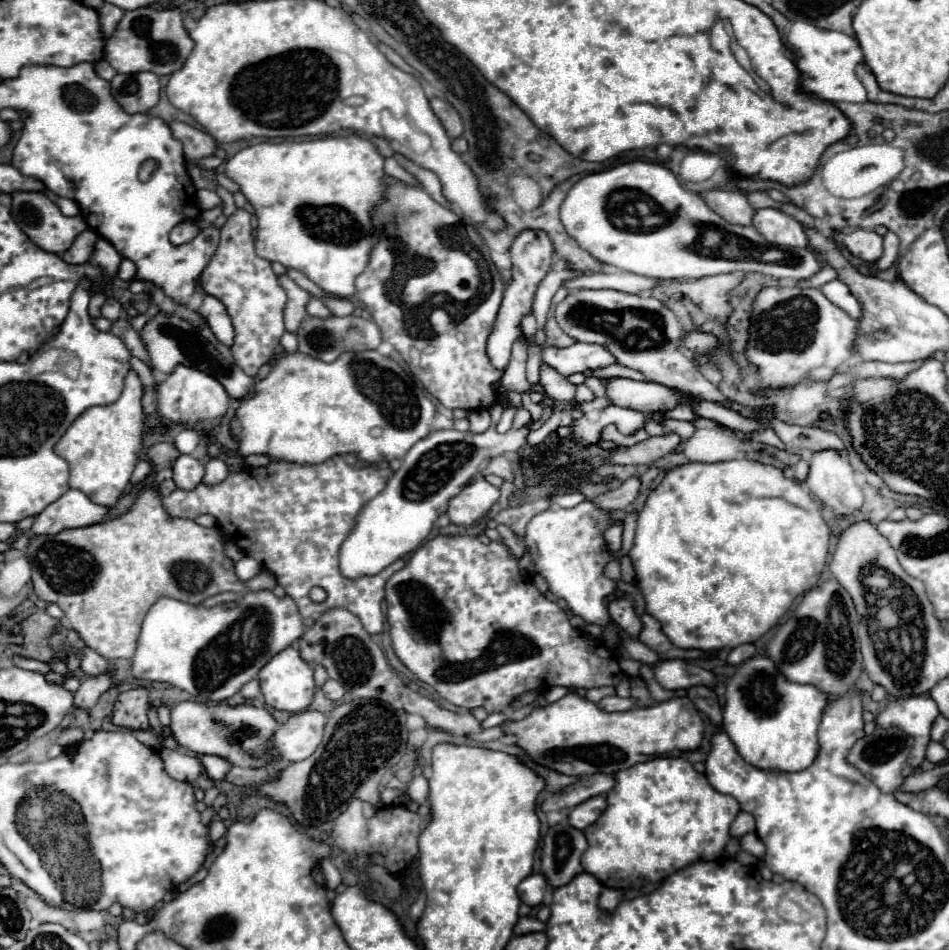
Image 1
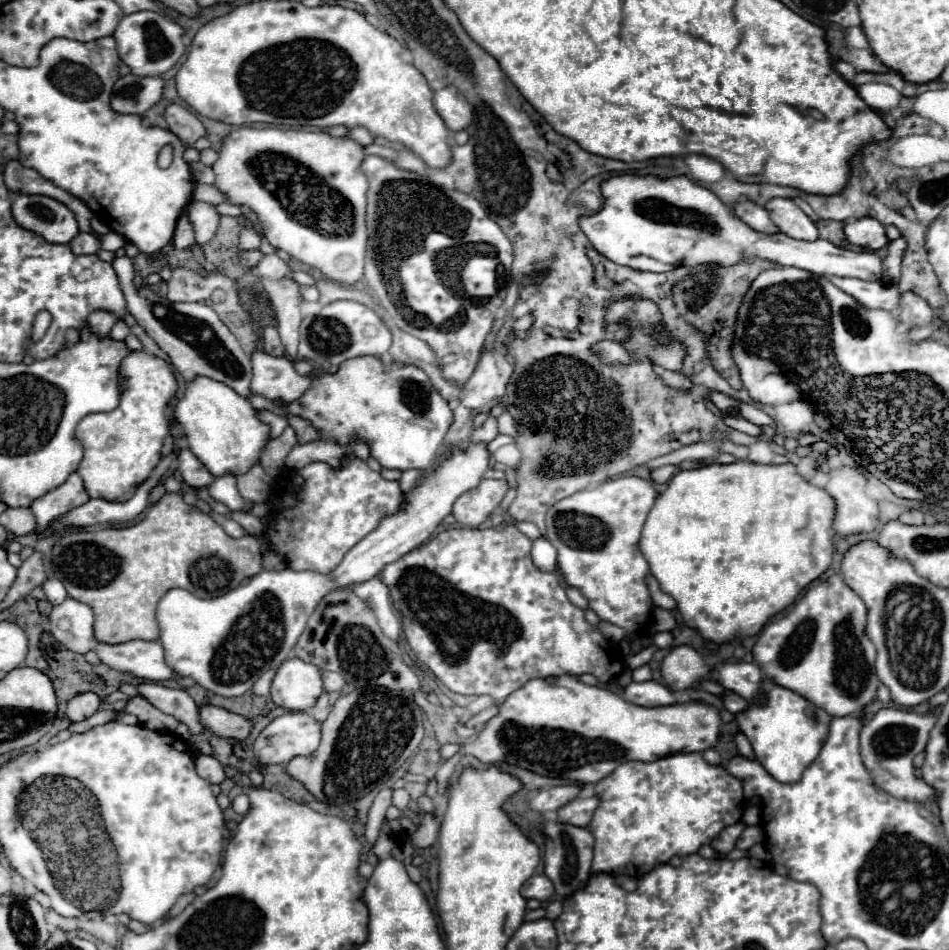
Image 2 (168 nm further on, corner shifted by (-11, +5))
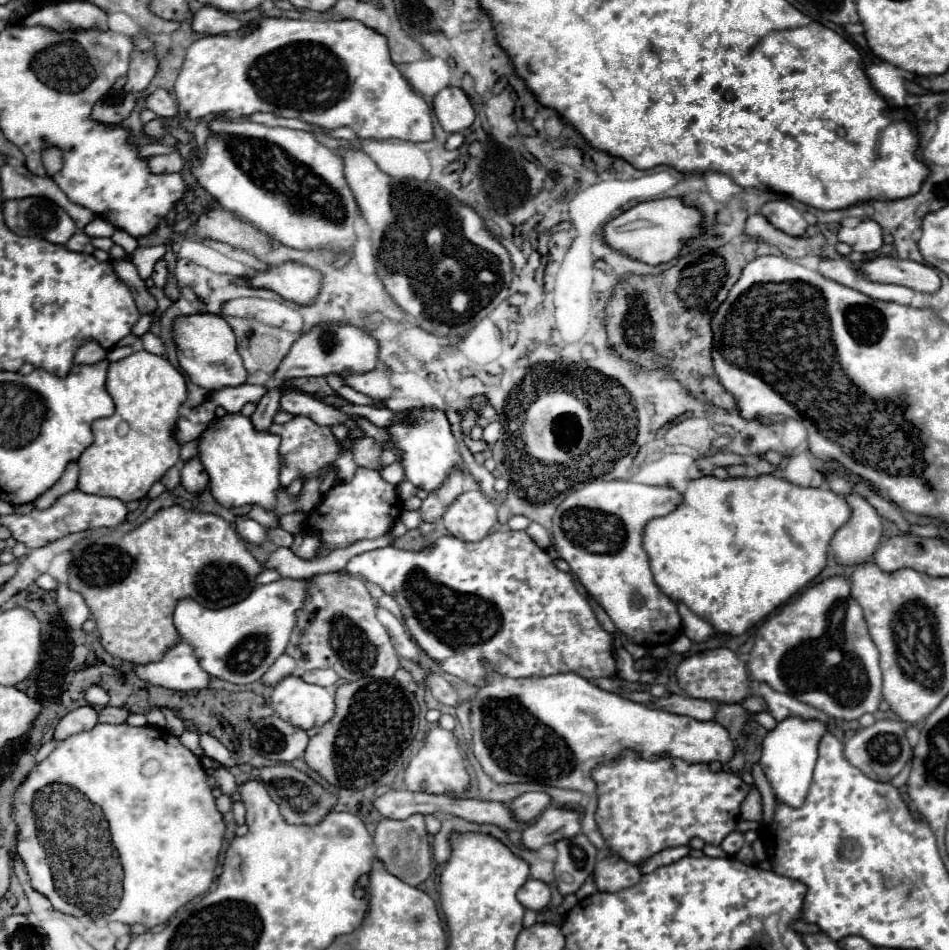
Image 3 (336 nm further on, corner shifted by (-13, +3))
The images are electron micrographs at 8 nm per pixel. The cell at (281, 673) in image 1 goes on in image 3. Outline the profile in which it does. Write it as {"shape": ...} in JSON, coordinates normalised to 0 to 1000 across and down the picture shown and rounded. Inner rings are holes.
{"shape":[[[302,711],[288,723],[286,742],[294,755],[317,767],[345,761],[353,746],[347,725],[321,719],[313,711]]]}

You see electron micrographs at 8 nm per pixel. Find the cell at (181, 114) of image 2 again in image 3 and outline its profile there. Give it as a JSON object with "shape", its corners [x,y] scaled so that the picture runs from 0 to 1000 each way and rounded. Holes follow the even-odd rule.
{"shape":[[[165,94],[163,98],[159,98],[153,108],[168,123],[178,125],[178,123],[184,123],[187,121],[187,108],[184,108],[184,104],[174,94]]]}

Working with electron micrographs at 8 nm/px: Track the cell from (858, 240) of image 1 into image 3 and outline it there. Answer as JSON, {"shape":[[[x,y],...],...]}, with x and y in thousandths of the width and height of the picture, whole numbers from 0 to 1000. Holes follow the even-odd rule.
{"shape":[[[911,231],[903,239],[886,239],[884,254],[899,260],[899,264],[905,266],[920,266],[930,258],[930,241],[926,235]]]}

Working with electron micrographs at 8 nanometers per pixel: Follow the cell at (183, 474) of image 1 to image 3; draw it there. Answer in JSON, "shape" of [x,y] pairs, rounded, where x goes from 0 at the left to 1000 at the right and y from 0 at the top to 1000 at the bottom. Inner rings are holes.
{"shape":[[[208,481],[195,485],[195,489],[191,494],[191,511],[201,519],[212,519],[218,515],[220,502]]]}

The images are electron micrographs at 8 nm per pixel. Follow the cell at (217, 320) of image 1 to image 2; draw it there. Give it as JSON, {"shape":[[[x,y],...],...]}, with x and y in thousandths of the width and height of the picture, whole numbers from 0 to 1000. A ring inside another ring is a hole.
{"shape":[[[277,369],[267,372],[264,412],[286,422],[309,424],[328,407],[330,399],[315,395],[300,376],[286,376]]]}

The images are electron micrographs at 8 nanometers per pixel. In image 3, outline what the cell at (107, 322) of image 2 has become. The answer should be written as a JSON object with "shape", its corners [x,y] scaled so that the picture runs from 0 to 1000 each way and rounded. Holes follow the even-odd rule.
{"shape":[[[90,359],[83,367],[81,367],[81,372],[79,372],[79,382],[92,382],[92,384],[96,384],[96,382],[102,382],[102,380],[109,380],[113,376],[113,367],[109,367],[106,365],[106,361],[104,359]]]}

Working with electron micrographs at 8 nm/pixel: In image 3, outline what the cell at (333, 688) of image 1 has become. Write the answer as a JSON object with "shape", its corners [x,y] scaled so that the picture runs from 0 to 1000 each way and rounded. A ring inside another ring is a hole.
{"shape":[[[332,704],[332,706],[321,706],[317,708],[317,713],[323,717],[323,719],[330,719],[330,721],[338,721],[338,723],[349,723],[357,717],[357,711],[351,706],[351,704]]]}

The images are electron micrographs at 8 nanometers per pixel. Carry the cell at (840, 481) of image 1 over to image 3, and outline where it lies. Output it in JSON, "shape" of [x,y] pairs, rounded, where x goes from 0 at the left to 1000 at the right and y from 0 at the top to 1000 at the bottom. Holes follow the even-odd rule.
{"shape":[[[895,519],[890,525],[897,534],[897,546],[878,563],[876,580],[884,593],[899,595],[916,591],[916,586],[922,582],[928,572],[930,553],[922,534],[907,521]]]}

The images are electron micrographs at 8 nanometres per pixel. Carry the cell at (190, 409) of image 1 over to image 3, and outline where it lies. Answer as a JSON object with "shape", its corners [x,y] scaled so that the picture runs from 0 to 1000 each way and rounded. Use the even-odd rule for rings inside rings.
{"shape":[[[239,435],[235,439],[227,439],[224,445],[212,456],[210,460],[210,483],[220,498],[220,515],[224,523],[237,532],[237,534],[256,534],[260,529],[264,532],[277,532],[279,536],[290,534],[290,517],[294,515],[294,466],[296,460],[283,454],[271,454],[262,439],[254,435]]]}

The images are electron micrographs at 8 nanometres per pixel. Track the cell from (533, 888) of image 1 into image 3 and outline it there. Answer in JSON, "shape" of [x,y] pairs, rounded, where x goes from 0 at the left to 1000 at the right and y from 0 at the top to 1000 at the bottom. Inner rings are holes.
{"shape":[[[555,925],[555,929],[545,940],[545,946],[553,957],[572,959],[581,948],[581,936],[568,925]]]}

